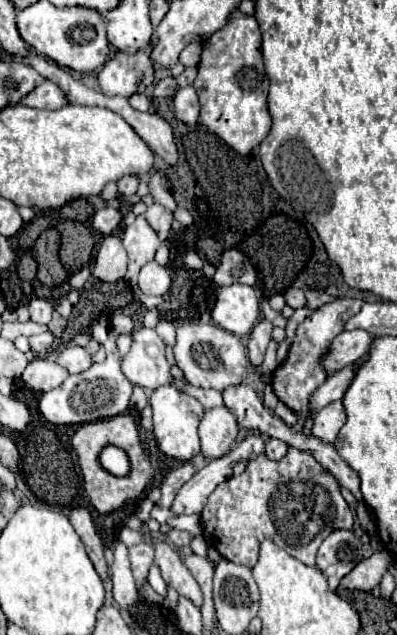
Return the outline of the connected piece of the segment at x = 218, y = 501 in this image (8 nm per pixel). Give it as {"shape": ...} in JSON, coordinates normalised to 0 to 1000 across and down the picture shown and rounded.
{"shape":[[[728,707],[708,726],[647,717],[607,748],[557,761],[506,805],[506,824],[521,858],[597,890],[642,893],[662,849],[683,849],[768,890],[793,890],[793,871],[834,836],[889,833],[889,805],[859,783],[849,754],[783,713]]]}

